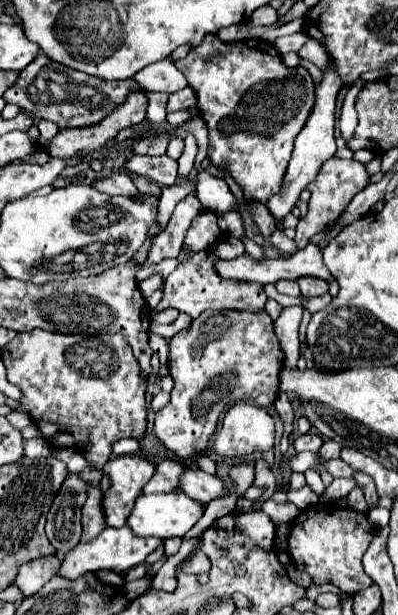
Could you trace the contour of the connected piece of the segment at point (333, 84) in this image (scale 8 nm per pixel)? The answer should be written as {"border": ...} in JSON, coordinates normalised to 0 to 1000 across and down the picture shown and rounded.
{"border":[[[822,93],[822,112],[812,115],[812,125],[807,132],[796,135],[791,141],[791,171],[761,203],[761,210],[751,213],[751,220],[741,223],[741,239],[736,239],[736,255],[726,262],[726,272],[721,272],[721,285],[716,285],[716,294],[711,294],[711,304],[706,304],[706,314],[701,317],[686,317],[686,324],[676,324],[671,330],[671,340],[686,346],[686,353],[706,363],[711,353],[721,346],[731,346],[731,340],[741,337],[741,330],[751,327],[751,314],[791,291],[796,278],[807,275],[807,268],[832,259],[842,252],[842,164],[847,164],[847,154],[862,141],[862,128],[852,125],[847,119],[847,106],[832,93]]]}

